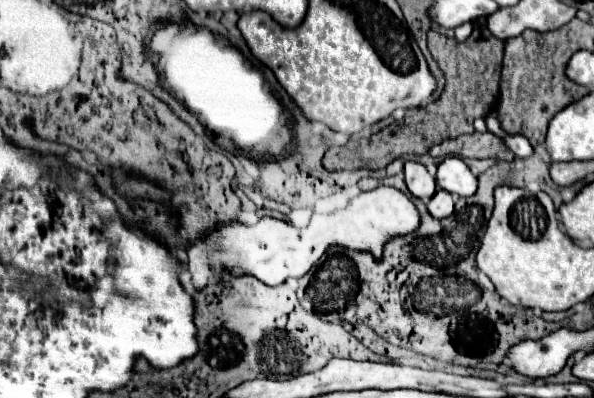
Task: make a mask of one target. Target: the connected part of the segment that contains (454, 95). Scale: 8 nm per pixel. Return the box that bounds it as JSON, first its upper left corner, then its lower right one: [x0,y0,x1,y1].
[324,26,504,170]

